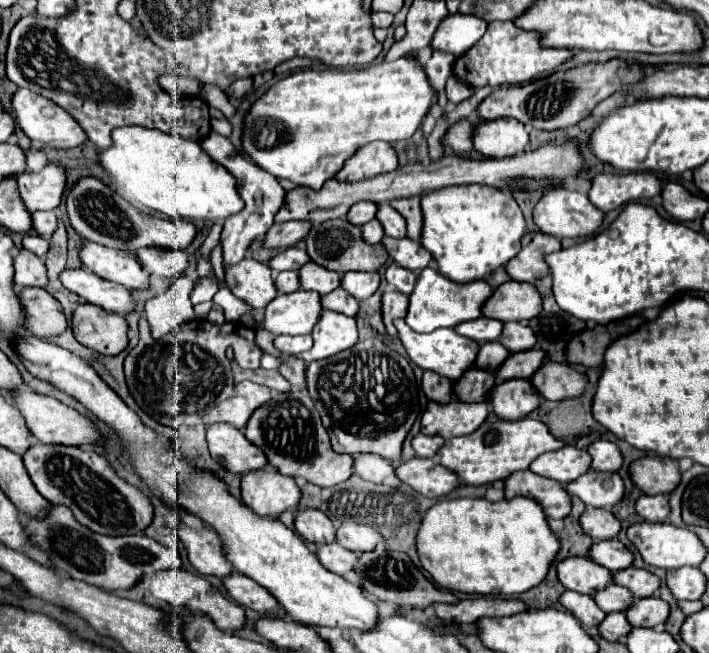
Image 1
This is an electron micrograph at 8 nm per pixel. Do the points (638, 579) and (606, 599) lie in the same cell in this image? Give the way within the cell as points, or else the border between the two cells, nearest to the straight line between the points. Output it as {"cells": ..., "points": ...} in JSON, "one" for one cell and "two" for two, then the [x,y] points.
{"cells":"two","points":[[613,583],[619,584],[620,586],[624,586],[624,588],[628,588],[630,592],[633,592],[633,595],[635,596],[636,600]]}

